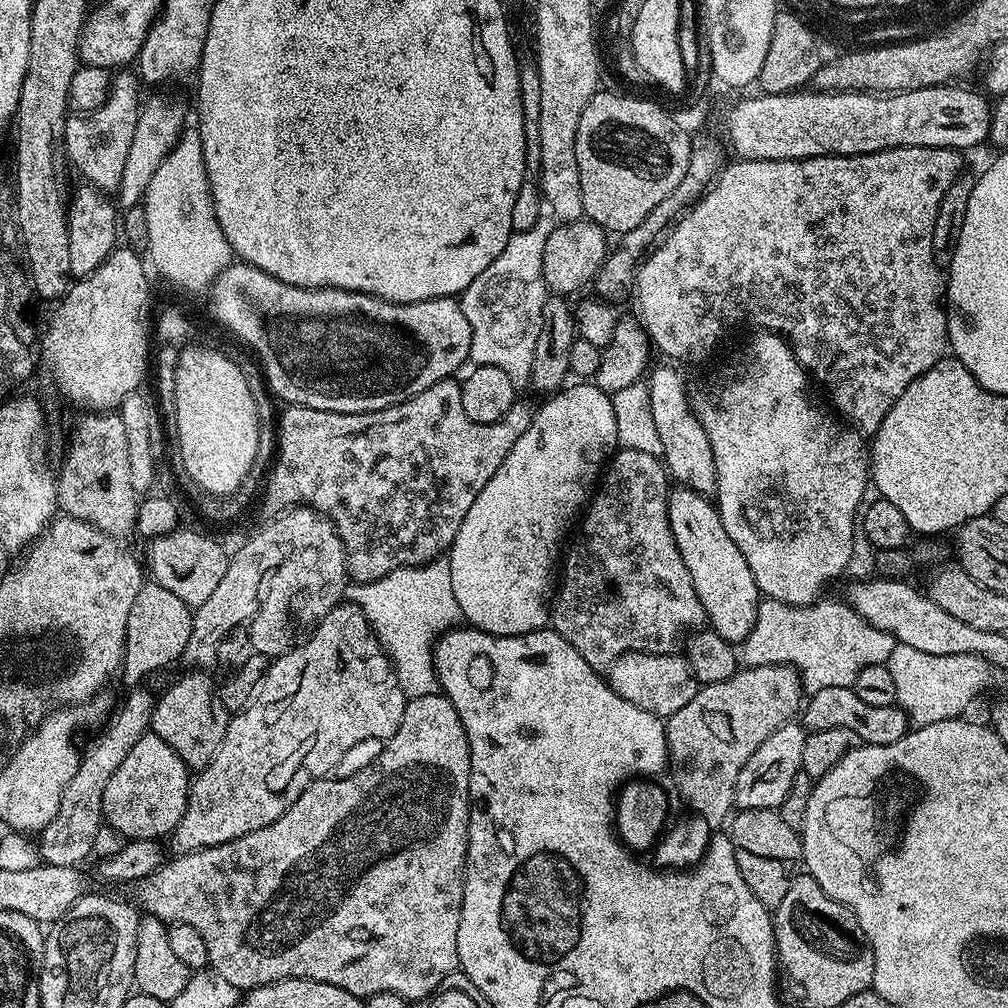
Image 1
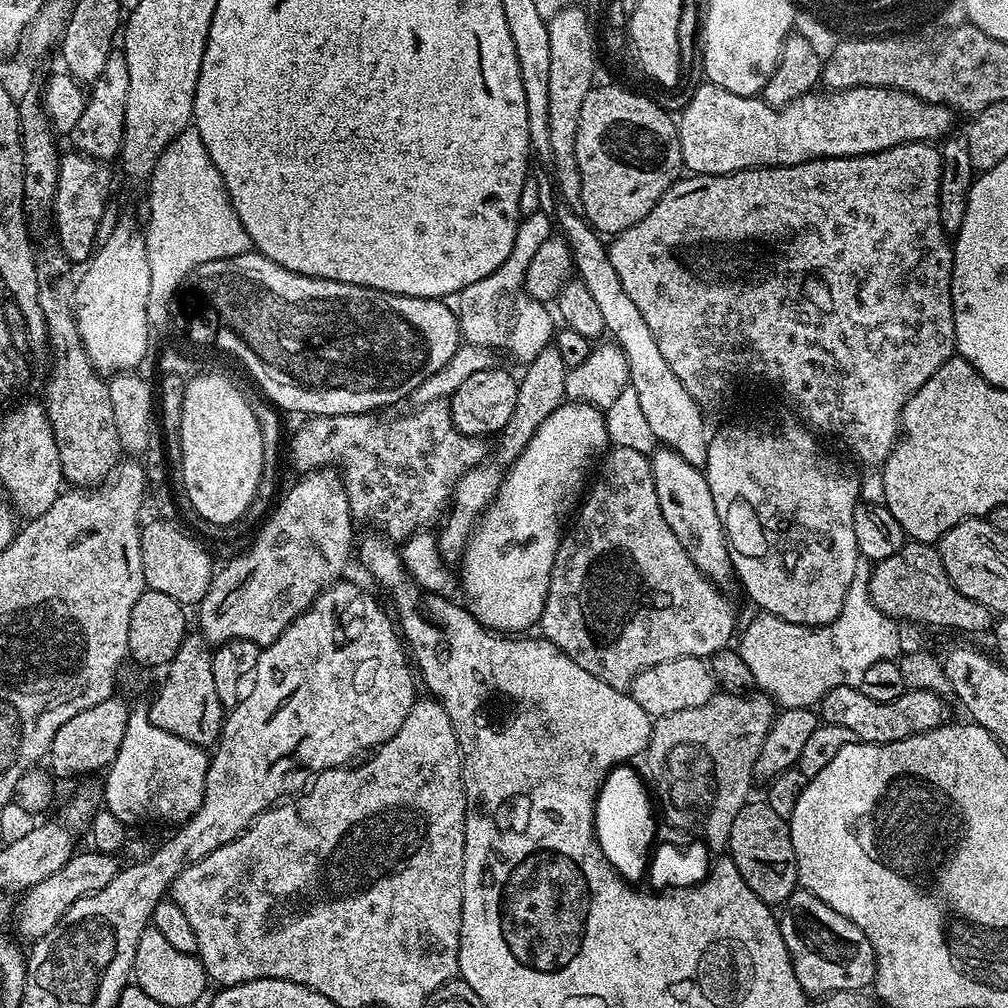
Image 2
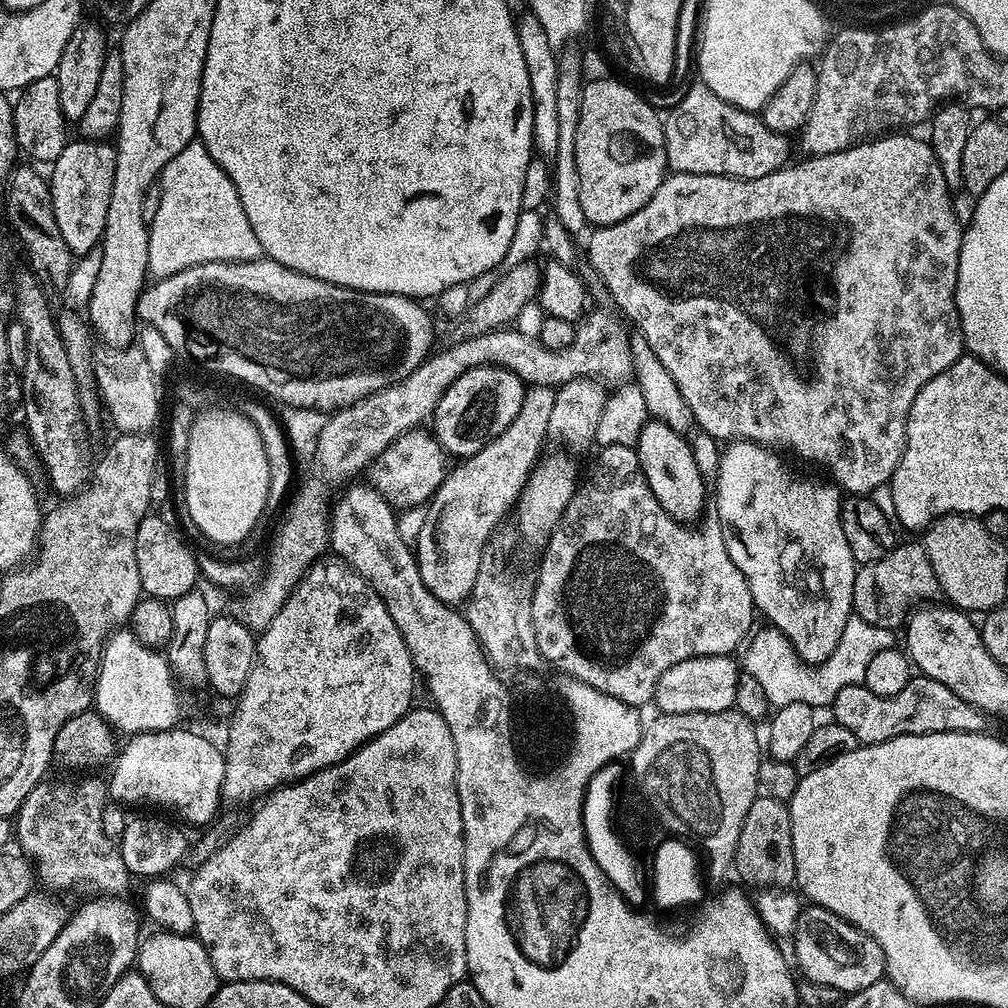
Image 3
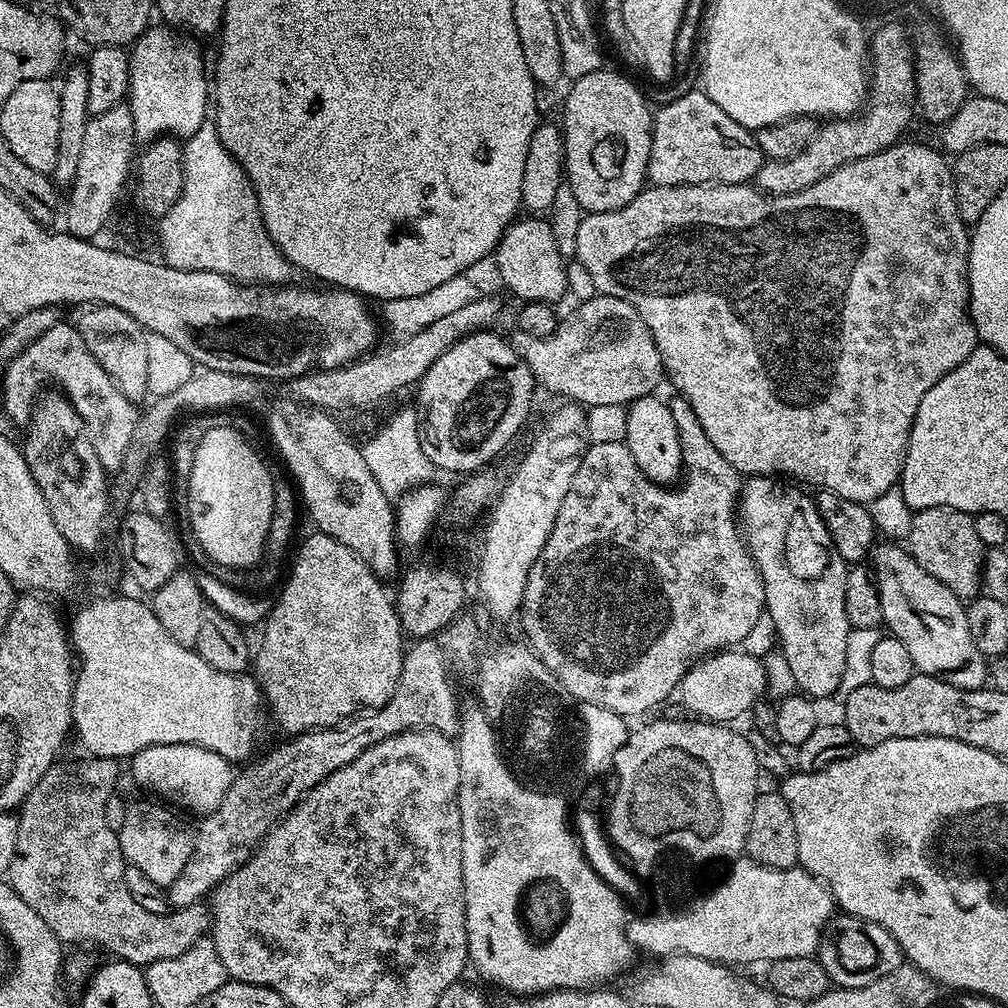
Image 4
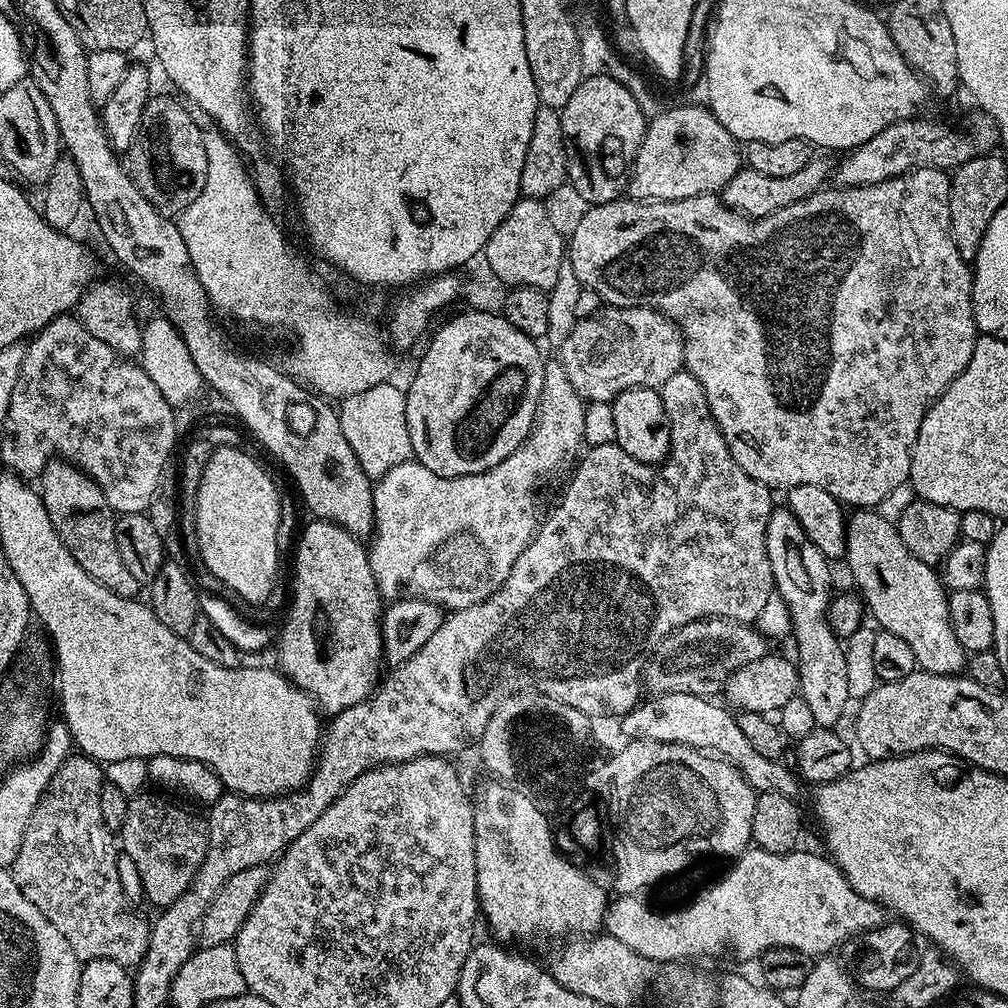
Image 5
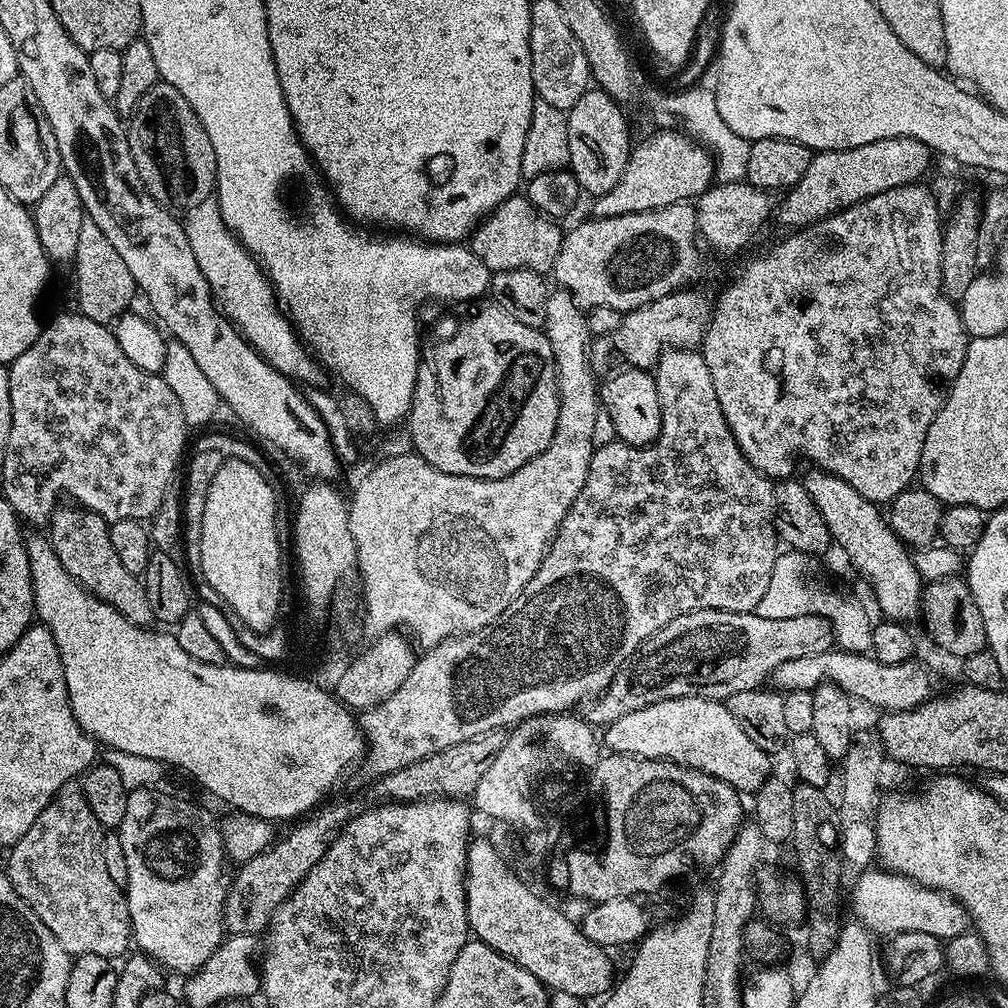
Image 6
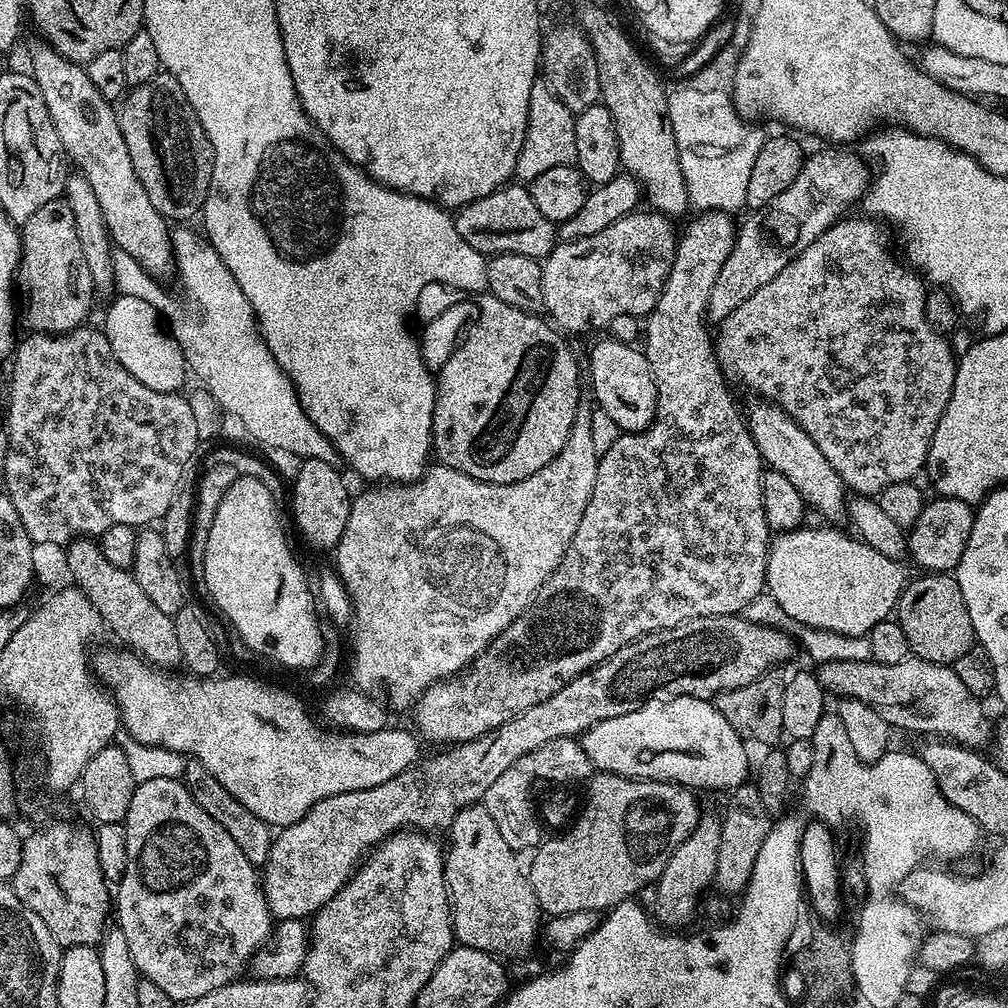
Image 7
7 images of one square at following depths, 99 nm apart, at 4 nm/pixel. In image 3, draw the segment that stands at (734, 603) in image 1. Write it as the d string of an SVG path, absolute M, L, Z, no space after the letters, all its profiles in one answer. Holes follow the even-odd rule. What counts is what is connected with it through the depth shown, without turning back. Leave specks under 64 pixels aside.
M649 418L642 426L642 434L638 434L638 442L634 445L636 457L642 466L642 474L654 494L658 498L658 506L666 510L672 518L681 522L696 522L701 519L704 508L704 476L700 473L700 464L696 461L696 456L692 453L692 448L688 445L689 437L683 432L676 432L666 422Z

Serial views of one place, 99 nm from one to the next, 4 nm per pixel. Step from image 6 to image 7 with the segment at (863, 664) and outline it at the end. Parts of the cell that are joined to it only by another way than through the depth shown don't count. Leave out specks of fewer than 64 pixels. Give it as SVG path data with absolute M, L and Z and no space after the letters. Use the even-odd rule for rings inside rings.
M909 655L902 662L894 662L894 666L886 666L867 660L834 660L819 665L818 675L820 685L825 693L836 695L836 698L849 697L864 702L872 707L886 720L893 729L905 728L908 732L925 732L928 738L943 738L953 744L963 744L973 750L983 749L983 744L989 743L994 728L988 724L988 716L984 713L981 697L970 694L966 685L958 678L955 667L938 662L923 660L917 656Z

